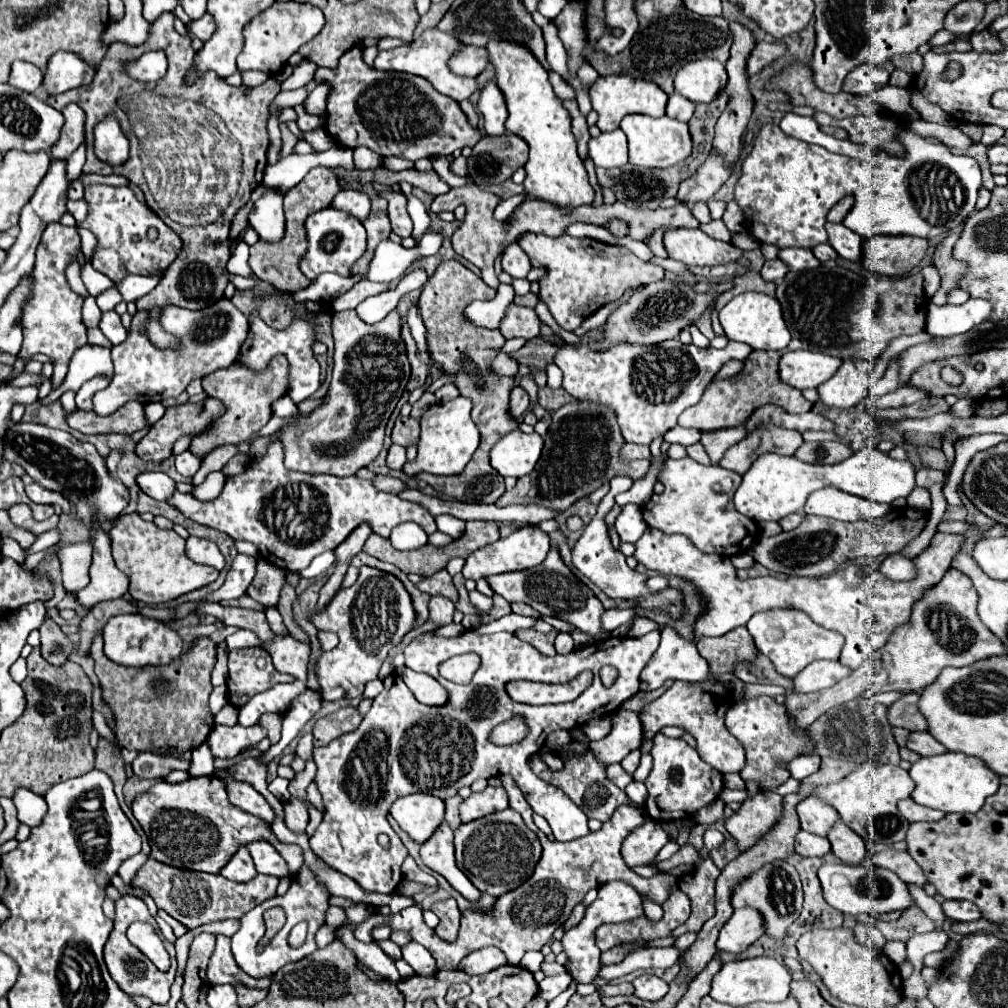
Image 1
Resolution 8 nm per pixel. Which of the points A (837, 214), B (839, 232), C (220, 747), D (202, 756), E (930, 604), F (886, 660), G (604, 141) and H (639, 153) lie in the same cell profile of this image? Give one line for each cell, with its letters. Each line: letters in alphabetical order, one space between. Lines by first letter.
A
B
C
D
E F
G
H

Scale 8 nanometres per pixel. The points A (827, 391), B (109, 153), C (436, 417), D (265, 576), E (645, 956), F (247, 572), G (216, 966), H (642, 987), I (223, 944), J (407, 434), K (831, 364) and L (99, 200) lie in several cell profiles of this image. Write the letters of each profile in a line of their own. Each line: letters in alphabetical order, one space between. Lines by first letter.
A
B
C
D
E
F
G I
H
J
K
L

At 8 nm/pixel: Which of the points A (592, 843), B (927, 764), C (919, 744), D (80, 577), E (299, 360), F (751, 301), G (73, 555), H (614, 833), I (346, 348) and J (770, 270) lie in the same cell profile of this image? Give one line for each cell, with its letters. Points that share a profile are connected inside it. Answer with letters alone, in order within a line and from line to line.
A H
B
C
D G
E
F
I
J

